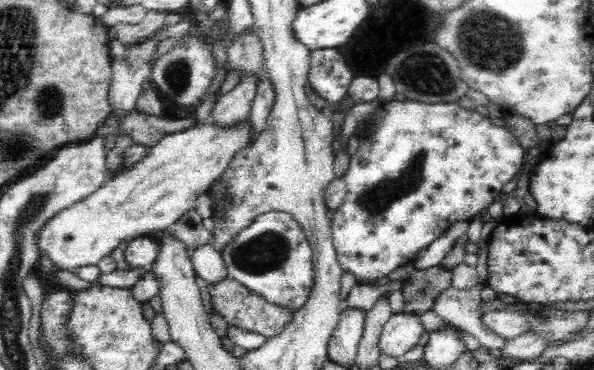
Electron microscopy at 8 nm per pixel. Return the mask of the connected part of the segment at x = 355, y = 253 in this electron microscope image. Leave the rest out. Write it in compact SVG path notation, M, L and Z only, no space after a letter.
M408 99L384 101L364 121L364 129L358 135L359 147L351 156L348 170L343 176L346 183L347 193L341 205L331 217L331 237L333 246L336 248L338 261L342 271L352 273L358 282L375 281L385 278L394 270L414 261L420 251L430 246L430 243L442 236L455 222L470 221L478 211L484 210L495 202L504 184L508 184L521 170L522 157L525 149L516 141L507 127L497 126L491 123L488 116L482 116L475 110L466 110L459 104L426 104Z

